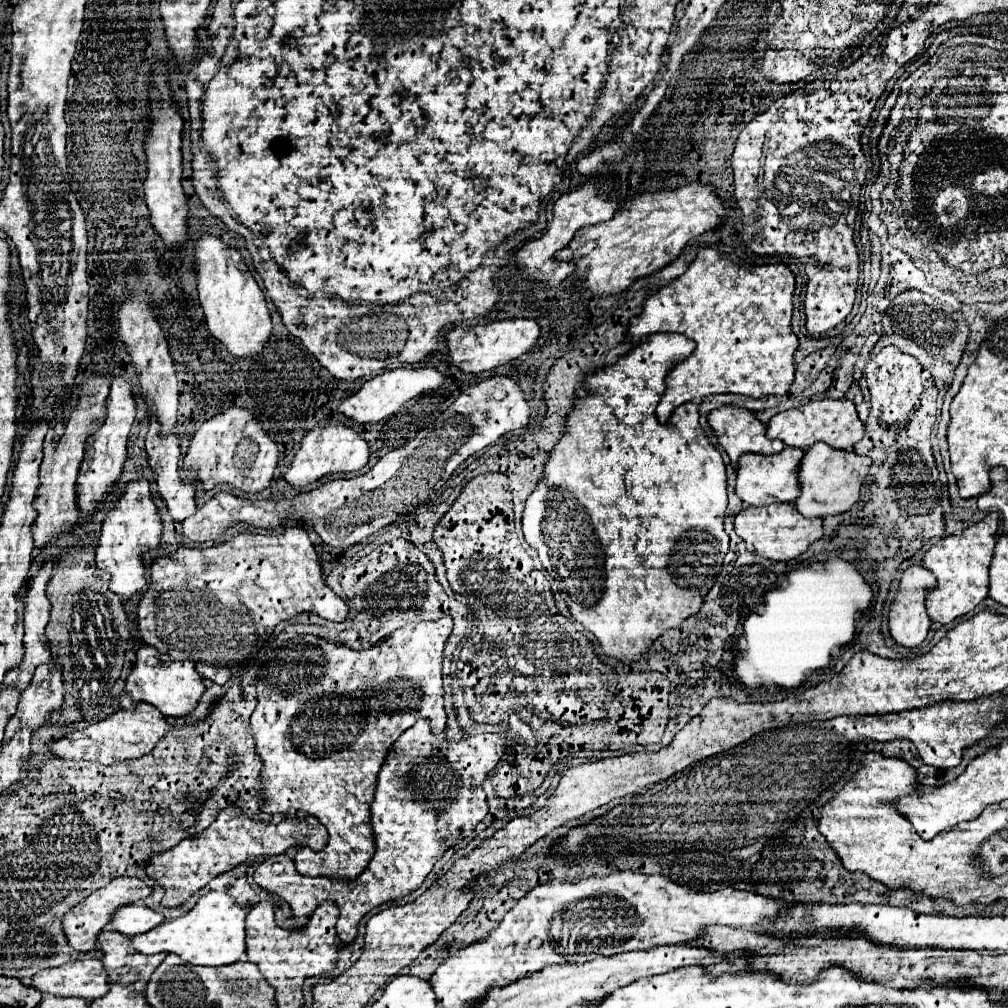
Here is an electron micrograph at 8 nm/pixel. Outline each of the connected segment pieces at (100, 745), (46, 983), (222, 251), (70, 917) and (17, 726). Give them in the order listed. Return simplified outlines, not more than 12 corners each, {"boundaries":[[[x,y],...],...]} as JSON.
{"boundaries":[[[154,706],[118,710],[50,744],[64,760],[142,758],[170,732]],[[74,960],[40,970],[42,994],[96,1000],[108,992],[102,960]],[[196,244],[208,330],[236,358],[272,336],[266,298],[238,250]],[[116,878],[64,916],[68,944],[96,948],[114,910],[144,900],[152,886]],[[54,662],[36,668],[20,694],[2,744],[22,728],[38,730],[62,710],[64,684]]]}

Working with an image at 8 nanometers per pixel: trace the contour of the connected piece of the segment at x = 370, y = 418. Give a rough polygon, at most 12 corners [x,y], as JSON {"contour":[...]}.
{"contour":[[396,368],[368,380],[338,412],[358,424],[397,414],[440,388],[434,368]]}

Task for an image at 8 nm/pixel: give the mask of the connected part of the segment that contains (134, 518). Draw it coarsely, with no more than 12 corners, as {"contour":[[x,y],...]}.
{"contour":[[146,480],[126,484],[96,548],[122,604],[144,588],[162,520]]}

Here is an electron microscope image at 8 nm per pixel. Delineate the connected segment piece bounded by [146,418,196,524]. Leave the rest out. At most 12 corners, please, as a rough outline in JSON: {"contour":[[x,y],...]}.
{"contour":[[178,432],[146,434],[148,466],[174,524],[196,512],[194,482],[178,470]]}

